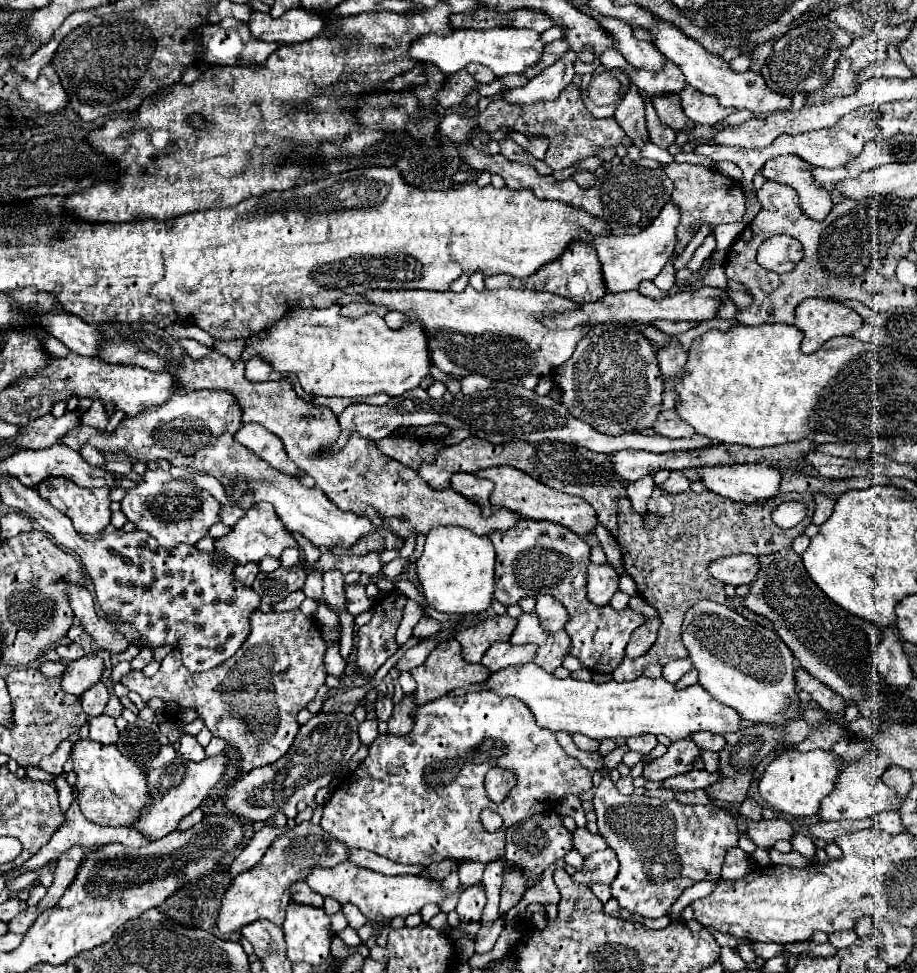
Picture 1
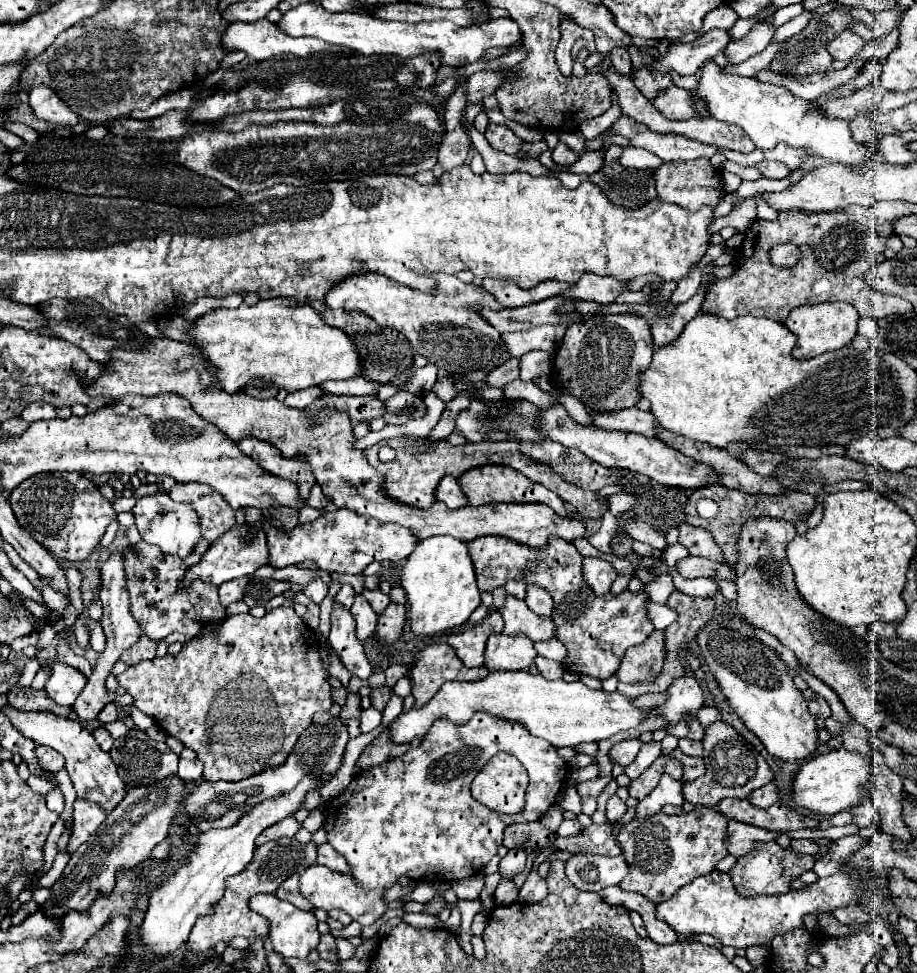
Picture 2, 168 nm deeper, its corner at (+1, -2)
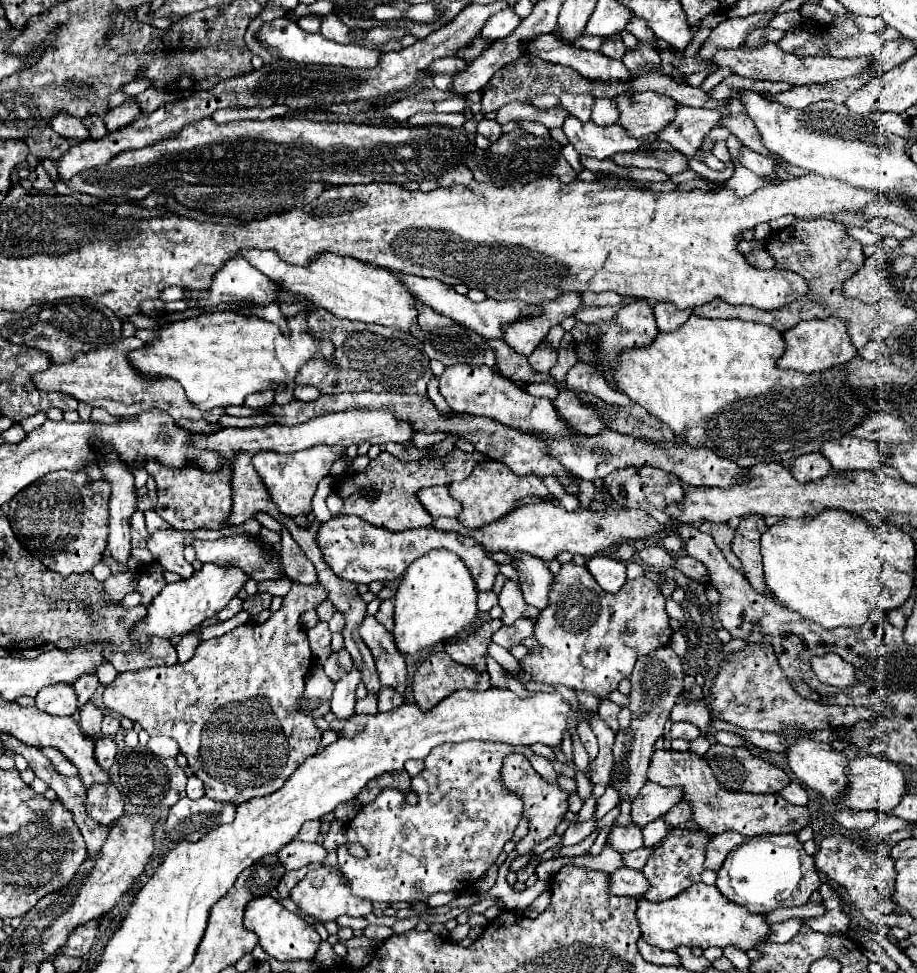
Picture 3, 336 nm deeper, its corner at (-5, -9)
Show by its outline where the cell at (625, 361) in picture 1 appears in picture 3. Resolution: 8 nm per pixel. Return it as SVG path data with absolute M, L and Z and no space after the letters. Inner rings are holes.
M637 299L629 305L625 305L623 309L617 311L617 315L607 323L607 321L599 321L599 323L581 323L577 321L575 327L571 329L573 333L573 339L575 343L581 343L581 341L587 341L587 339L593 339L599 343L601 351L599 351L599 361L601 361L601 369L605 371L605 379L607 383L613 387L611 379L609 379L609 371L613 369L613 365L609 365L609 361L615 361L617 355L623 351L623 349L633 349L633 347L643 347L643 345L649 345L653 341L653 337L657 335L657 325L655 325L655 317L653 317L653 307L645 301L645 299Z

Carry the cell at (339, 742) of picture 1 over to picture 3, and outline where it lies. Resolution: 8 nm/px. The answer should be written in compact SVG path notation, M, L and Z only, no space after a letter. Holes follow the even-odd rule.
M185 797L171 807L163 823L165 837L171 841L199 841L203 835L215 829L215 825L231 823L233 817L233 805L211 801L209 797L201 797L199 801Z

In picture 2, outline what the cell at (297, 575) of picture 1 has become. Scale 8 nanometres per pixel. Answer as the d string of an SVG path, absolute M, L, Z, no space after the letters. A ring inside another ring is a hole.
M251 578L245 588L243 602L249 608L265 606L271 598L275 598L287 590L291 590L291 582L279 582L273 578Z

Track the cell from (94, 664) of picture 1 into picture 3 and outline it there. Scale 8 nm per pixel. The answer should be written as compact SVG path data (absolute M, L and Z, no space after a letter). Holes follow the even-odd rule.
M51 685L37 693L35 705L49 715L73 715L77 711L77 693L73 685Z

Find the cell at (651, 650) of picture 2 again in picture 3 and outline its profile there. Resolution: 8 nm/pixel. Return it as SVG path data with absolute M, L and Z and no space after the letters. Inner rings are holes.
M665 645L663 649L657 649L655 653L643 655L637 659L637 665L631 673L631 725L625 731L615 733L615 745L613 745L613 773L609 785L613 785L619 793L619 803L623 799L635 801L641 787L647 783L647 769L651 763L651 753L655 751L655 741L663 735L663 725L677 701L677 697L683 693L683 665L675 651Z

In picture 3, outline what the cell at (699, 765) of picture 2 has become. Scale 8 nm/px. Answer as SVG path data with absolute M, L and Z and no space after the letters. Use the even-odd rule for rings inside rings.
M659 749L651 757L649 781L661 787L683 789L683 799L691 805L691 823L707 835L721 835L725 831L737 831L743 837L771 835L771 833L797 833L811 823L807 807L793 805L781 795L761 795L761 793L735 793L725 789L713 775L711 767L701 755L691 751L667 751Z

